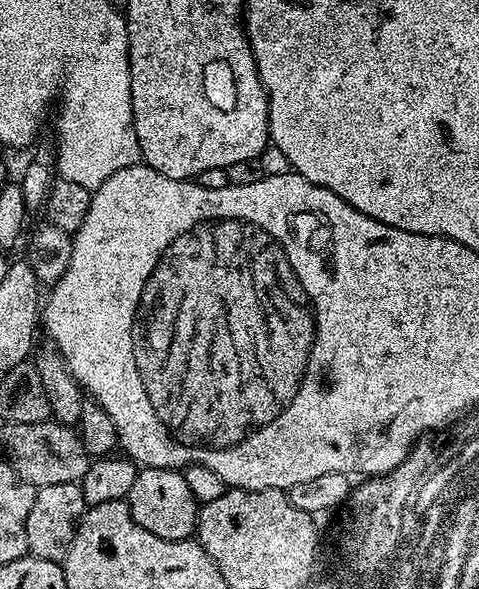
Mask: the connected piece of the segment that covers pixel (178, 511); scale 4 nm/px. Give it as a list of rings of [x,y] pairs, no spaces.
[[[142,468],[136,474],[133,489],[129,489],[125,502],[131,510],[131,519],[157,537],[190,539],[196,534],[200,504],[196,503],[193,493],[189,493],[189,485],[185,485],[185,477],[178,470]]]

